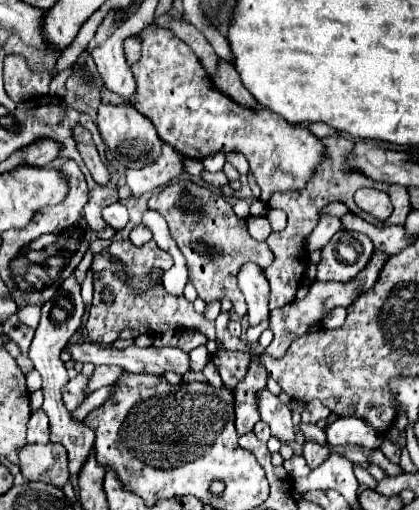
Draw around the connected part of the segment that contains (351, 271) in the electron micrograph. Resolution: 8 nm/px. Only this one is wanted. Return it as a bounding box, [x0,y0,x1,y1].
[316,232,368,282]

